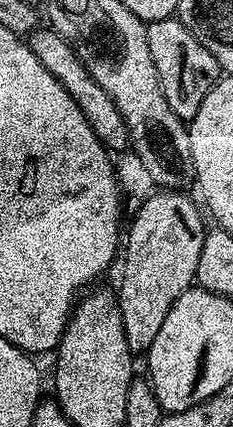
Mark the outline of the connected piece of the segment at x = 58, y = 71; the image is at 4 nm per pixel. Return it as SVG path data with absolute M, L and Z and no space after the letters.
M40 28L31 31L29 45L37 56L37 60L41 60L41 64L45 64L45 68L49 68L49 72L53 72L53 76L57 76L59 83L70 92L73 100L77 100L81 112L85 112L89 124L102 139L108 151L116 152L115 150L123 149L126 151L129 146L129 135L117 104L113 104L109 92L105 92L105 88L101 88L101 84L97 84L97 80L93 80L93 76L85 68L85 64L75 54L71 43L66 42L55 30Z

